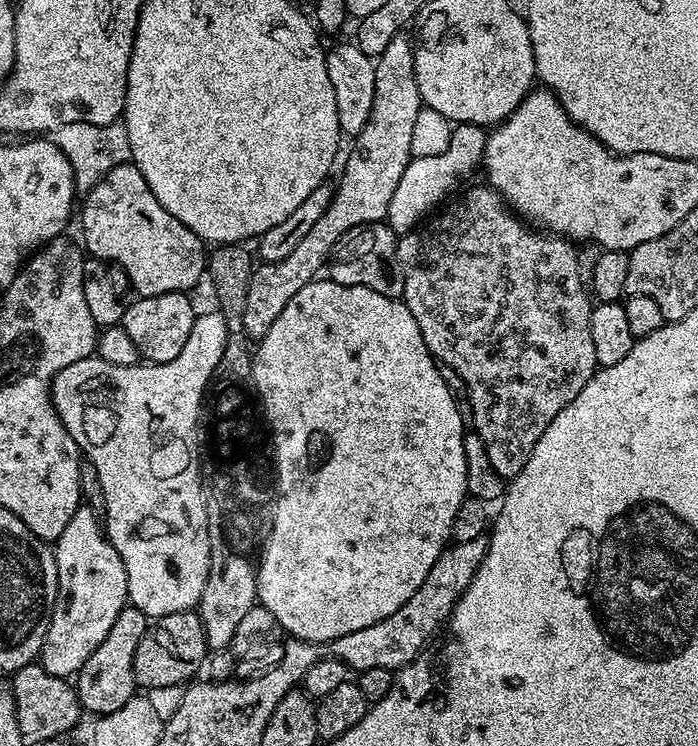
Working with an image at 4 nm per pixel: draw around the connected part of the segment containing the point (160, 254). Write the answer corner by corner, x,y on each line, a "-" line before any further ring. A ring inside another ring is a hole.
127,162
114,166
83,198
84,209
81,212
79,209
78,220
80,216
80,224
84,227
82,244
87,255
113,265
116,263
128,275
137,297
157,296
167,292
187,293
192,290
188,288
194,287
202,280
206,272
205,241
195,236
185,224
178,222
178,218
174,218
164,209
162,202
154,198
150,186
146,186
146,178
142,178
135,164

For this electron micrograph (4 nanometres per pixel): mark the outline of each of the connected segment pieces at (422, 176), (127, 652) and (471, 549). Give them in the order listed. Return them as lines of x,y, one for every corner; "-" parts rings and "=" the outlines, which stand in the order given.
456,124
451,129
449,148
444,153
434,157
415,157
406,166
406,174
402,174
402,182
398,182
398,190
394,190
394,198
390,198
386,217
388,227
397,234
411,232
437,205
447,201
465,183
463,180
475,168
477,171
481,167
487,141
488,132
481,125
=
125,606
122,614
110,626
110,634
102,638
102,646
86,658
79,672
74,677
76,697
80,700
81,709
85,713
93,712
99,718
106,714
114,714
114,710
122,710
126,702
137,695
138,685
134,678
134,650
138,650
138,642
142,642
142,634
146,634
150,617
142,610
=
487,535
479,536
474,542
449,543
442,554
438,554
438,562
430,566
426,582
422,582
422,586
418,586
418,590
414,590
414,594
410,594
410,598
402,602
402,606
394,610
390,618
382,618
382,622
374,622
374,626
366,626
366,630
358,630
354,634
346,634
331,641
331,655
343,660
349,669
357,673
375,668
405,668
425,651
423,648
431,642
436,628
443,629
447,625
458,598
462,598
464,591
470,586
487,553

